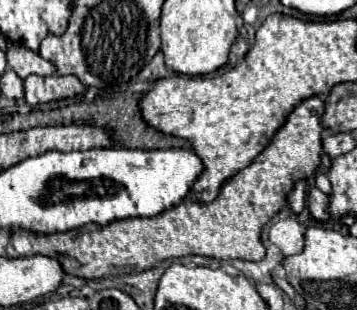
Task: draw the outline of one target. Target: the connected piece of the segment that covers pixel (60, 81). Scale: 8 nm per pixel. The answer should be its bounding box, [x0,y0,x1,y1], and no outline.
[24,75,86,105]

